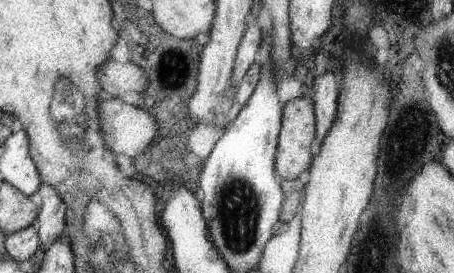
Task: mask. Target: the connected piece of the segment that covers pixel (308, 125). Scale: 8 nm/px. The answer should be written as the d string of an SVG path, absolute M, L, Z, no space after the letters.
M300 96L292 98L285 106L284 122L282 123L281 147L277 157L277 171L284 180L294 180L304 172L312 162L312 140L314 140L314 111L312 99Z

